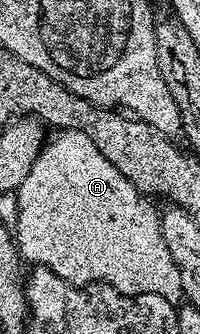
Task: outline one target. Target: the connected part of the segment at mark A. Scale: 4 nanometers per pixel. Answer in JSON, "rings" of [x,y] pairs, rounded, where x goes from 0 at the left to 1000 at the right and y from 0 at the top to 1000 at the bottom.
{"rings":[[[355,395],[335,401],[290,401],[270,422],[235,428],[215,440],[210,458],[190,467],[180,485],[160,497],[160,509],[140,521],[140,533],[120,533],[120,545],[90,560],[80,596],[90,596],[90,695],[80,683],[80,728],[90,737],[90,760],[115,781],[145,784],[155,793],[195,802],[235,802],[275,814],[300,832],[320,832],[320,844],[345,850],[385,850],[425,856],[440,850],[550,850],[590,874],[610,874],[630,886],[695,886],[700,880],[800,880],[800,892],[820,892],[840,904],[860,904],[880,916],[905,913],[920,898],[910,847],[900,844],[900,808],[880,796],[880,784],[860,784],[860,760],[840,760],[840,734],[820,725],[820,701],[810,698],[810,662],[795,638],[770,638],[770,623],[745,596],[715,593],[660,557],[660,545],[640,545],[640,533],[620,533],[600,521],[600,509],[580,509],[580,497],[560,485],[540,485],[540,473],[520,473],[520,461],[500,461],[500,449],[480,449],[480,425],[460,425],[460,413],[440,413],[410,395]]]}

